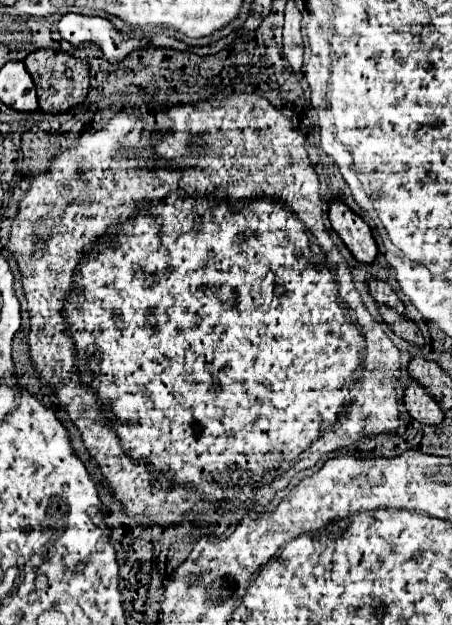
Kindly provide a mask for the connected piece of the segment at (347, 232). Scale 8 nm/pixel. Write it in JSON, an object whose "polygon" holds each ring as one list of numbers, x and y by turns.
{"polygon":[[334,199,330,205,330,221,334,231,346,243,346,247,350,249,350,253,358,263,370,265,376,261,376,255,378,255,376,241,372,237,370,227,360,215,352,213,342,201]]}

